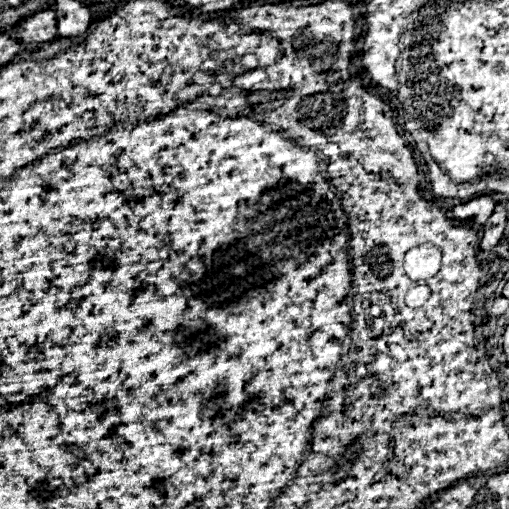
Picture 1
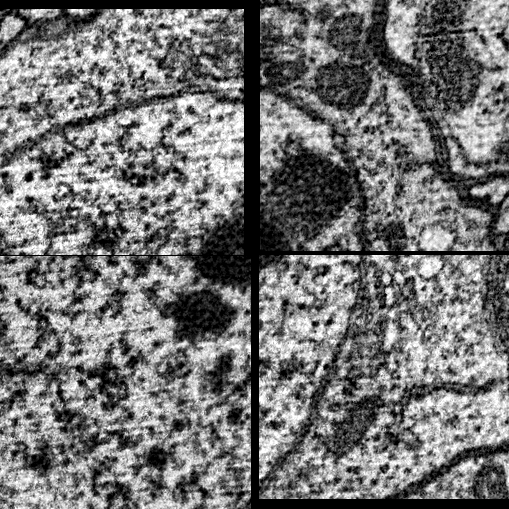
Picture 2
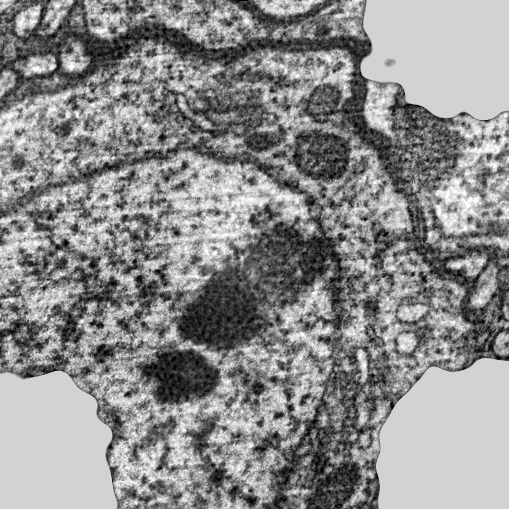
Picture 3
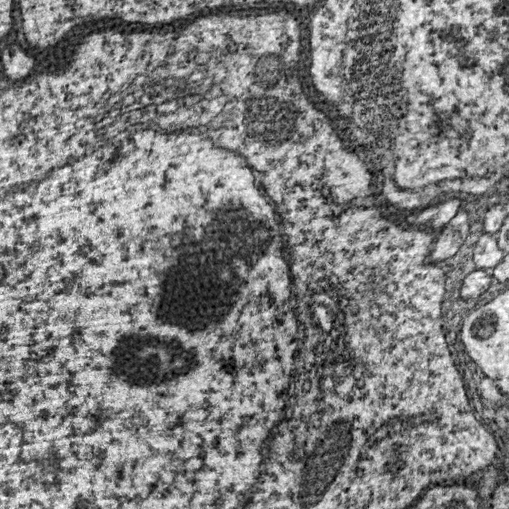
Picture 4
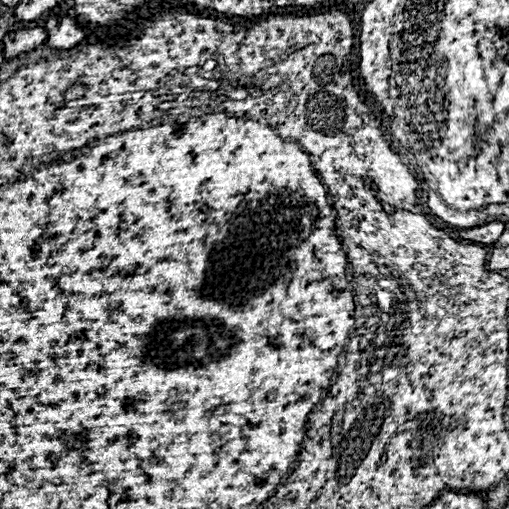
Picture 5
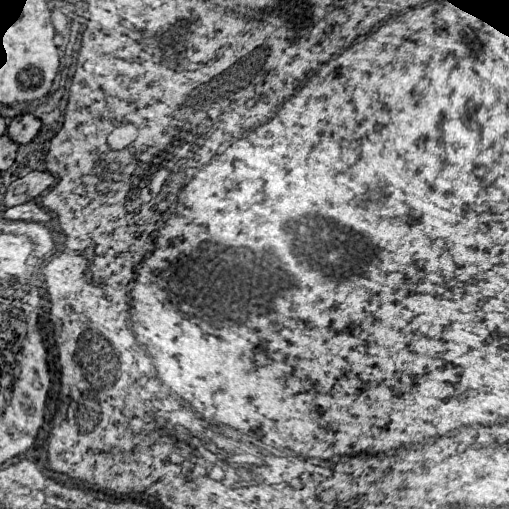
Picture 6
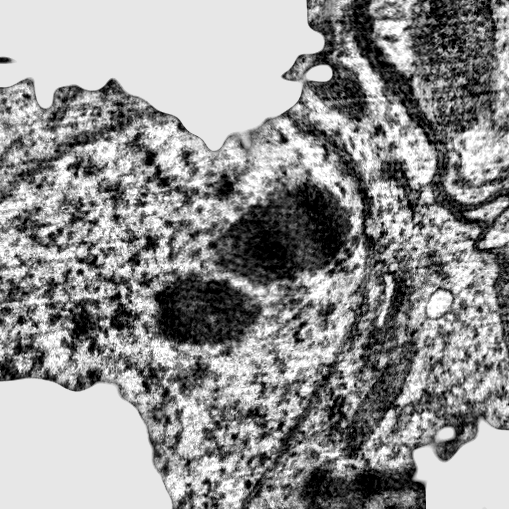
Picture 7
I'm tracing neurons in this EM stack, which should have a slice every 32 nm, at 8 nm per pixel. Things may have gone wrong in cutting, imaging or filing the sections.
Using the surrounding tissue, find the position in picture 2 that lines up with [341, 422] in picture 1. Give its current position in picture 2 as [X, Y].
[349, 390]

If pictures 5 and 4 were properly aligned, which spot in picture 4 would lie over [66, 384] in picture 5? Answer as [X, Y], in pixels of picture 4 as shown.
[37, 403]

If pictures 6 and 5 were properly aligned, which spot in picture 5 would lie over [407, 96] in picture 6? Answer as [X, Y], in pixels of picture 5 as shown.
[185, 483]

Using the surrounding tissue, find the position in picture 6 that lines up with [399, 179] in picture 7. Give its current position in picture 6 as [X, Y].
[94, 270]

